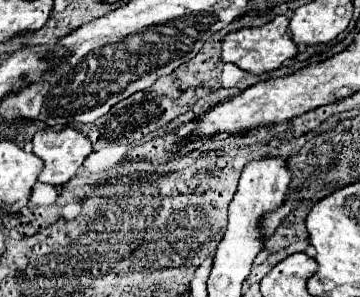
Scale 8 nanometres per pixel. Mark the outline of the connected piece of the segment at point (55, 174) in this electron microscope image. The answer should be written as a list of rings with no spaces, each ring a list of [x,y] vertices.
[[[44,129],[32,139],[32,153],[44,161],[40,183],[48,185],[70,181],[92,151],[90,139],[76,129]]]

